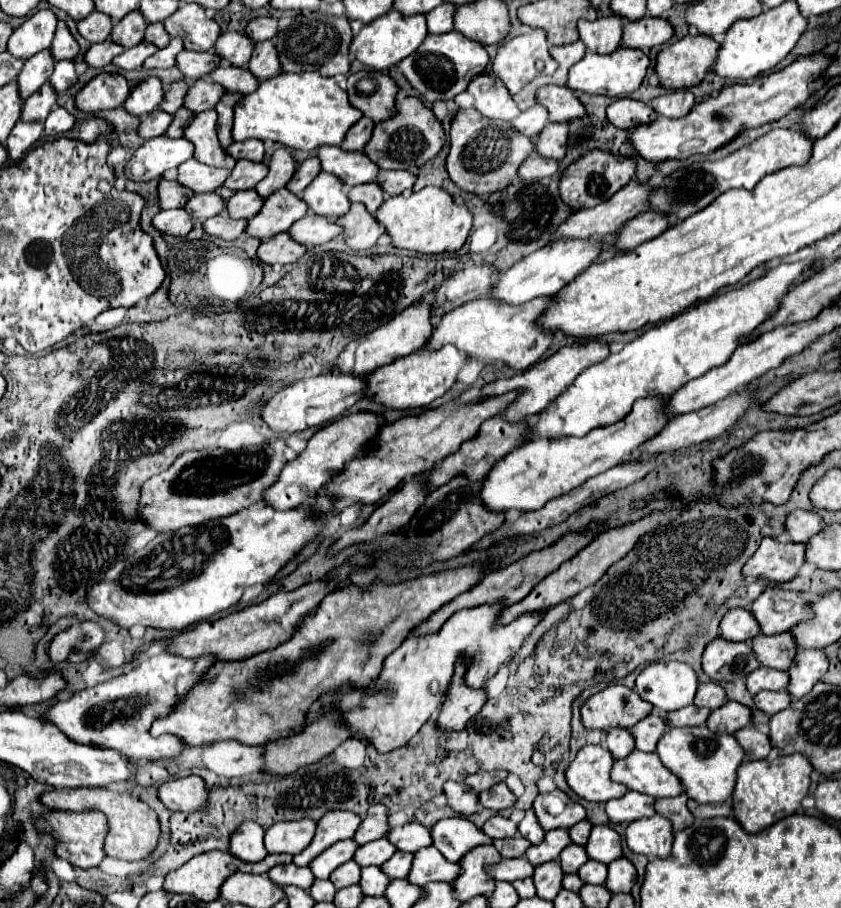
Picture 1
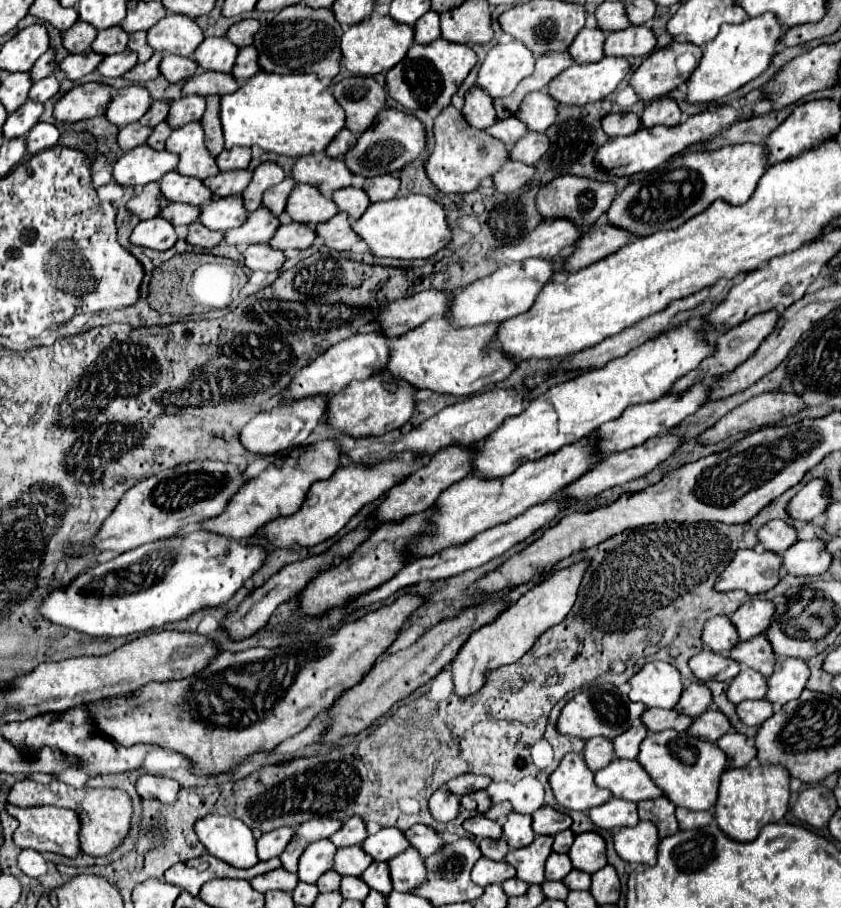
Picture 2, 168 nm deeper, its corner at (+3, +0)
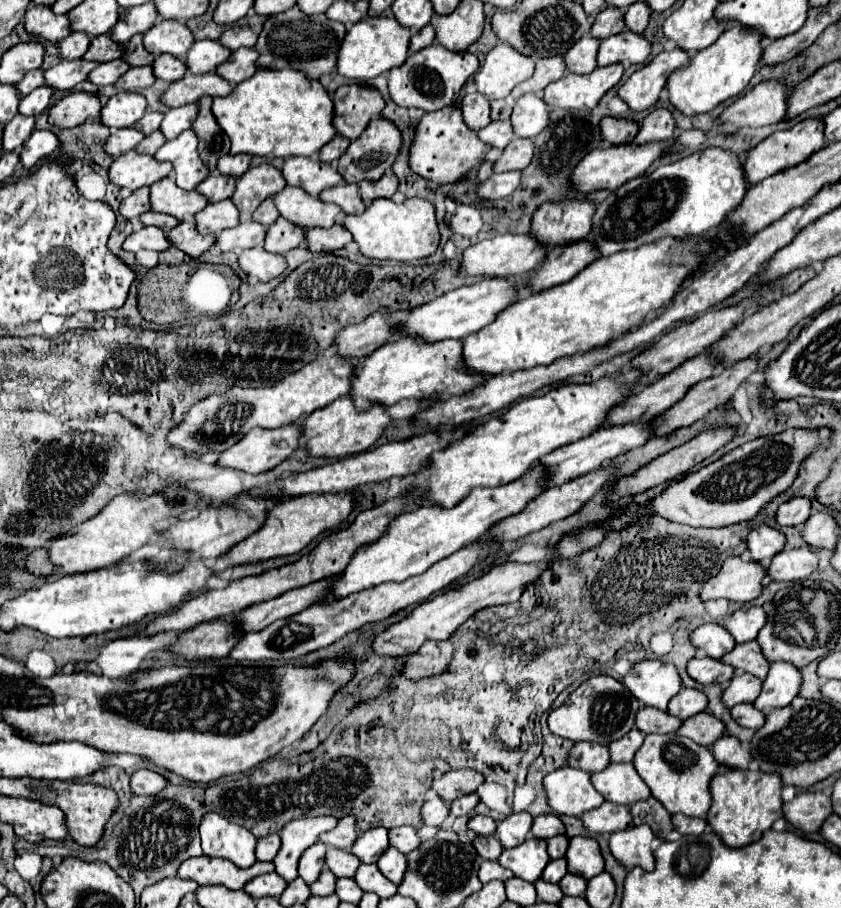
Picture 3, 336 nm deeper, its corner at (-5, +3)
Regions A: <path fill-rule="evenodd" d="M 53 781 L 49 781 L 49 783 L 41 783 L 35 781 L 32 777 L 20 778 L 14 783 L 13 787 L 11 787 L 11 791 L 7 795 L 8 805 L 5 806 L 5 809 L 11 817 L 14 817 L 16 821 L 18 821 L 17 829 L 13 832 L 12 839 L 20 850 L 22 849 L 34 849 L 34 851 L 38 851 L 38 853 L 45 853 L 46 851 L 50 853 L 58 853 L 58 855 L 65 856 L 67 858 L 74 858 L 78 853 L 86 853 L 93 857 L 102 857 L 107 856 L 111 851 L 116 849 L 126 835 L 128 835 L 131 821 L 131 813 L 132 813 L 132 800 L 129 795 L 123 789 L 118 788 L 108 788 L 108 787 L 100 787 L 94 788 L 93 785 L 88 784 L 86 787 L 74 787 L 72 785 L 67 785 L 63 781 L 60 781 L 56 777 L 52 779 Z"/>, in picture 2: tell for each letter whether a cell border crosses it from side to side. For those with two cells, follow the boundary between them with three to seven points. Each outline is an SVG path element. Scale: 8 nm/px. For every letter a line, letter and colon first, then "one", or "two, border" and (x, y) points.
A: two, border (8, 803), (23, 807), (53, 805), (70, 809), (79, 823), (77, 841), (80, 851)

